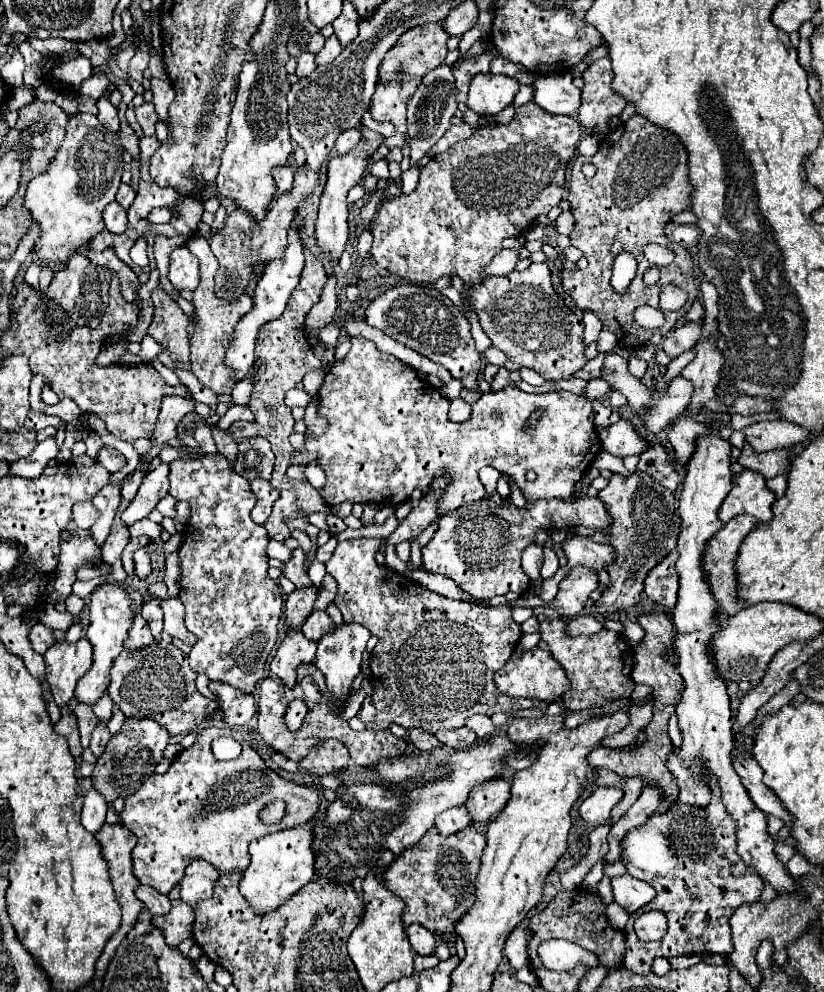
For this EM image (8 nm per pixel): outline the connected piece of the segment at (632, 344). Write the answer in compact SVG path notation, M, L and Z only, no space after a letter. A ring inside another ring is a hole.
M634 115L632 119L628 119L626 123L622 123L620 127L612 129L602 141L600 141L600 147L596 151L596 155L592 157L582 157L578 155L574 159L574 165L572 165L572 173L570 173L570 195L568 195L568 201L570 201L570 207L572 207L572 213L574 213L574 219L576 219L576 227L574 231L570 233L570 241L574 247L578 247L584 257L588 259L588 267L586 269L576 269L576 271L562 271L562 285L564 289L572 295L574 303L580 307L580 309L592 309L600 321L604 323L604 329L610 329L616 337L618 337L618 345L622 347L630 347L630 349L636 349L636 347L642 347L648 343L648 339L656 333L656 331L650 331L650 329L642 329L636 321L634 321L634 309L640 307L640 305L652 305L652 307L658 307L658 295L660 295L660 287L662 285L676 285L680 287L682 291L686 291L688 295L688 301L682 309L678 311L670 311L666 313L666 325L662 329L658 329L658 333L666 335L680 319L684 319L684 315L690 311L690 305L692 301L696 299L698 295L698 287L696 287L696 279L694 279L694 259L692 255L688 255L688 251L680 245L674 245L670 243L668 239L664 239L664 227L666 223L672 221L672 217L676 213L682 213L682 211L688 211L690 205L692 205L692 183L688 181L688 151L686 147L682 145L682 141L672 133L672 131L666 131L658 125L652 125L648 119L644 119L642 115ZM584 161L590 161L594 167L596 167L596 175L592 179L584 177L582 171L580 171L580 165ZM648 243L662 243L666 247L670 247L674 253L676 253L676 259L666 265L666 267L660 267L660 281L656 287L646 287L642 283L642 277L644 277L644 271L650 269L652 265L648 263L648 259L644 257L644 245ZM622 251L628 251L634 255L634 259L638 261L638 273L634 277L634 281L630 283L630 291L628 291L628 301L626 297L620 297L614 293L612 285L610 285L610 277L612 277L612 265L614 265L614 259L622 253Z

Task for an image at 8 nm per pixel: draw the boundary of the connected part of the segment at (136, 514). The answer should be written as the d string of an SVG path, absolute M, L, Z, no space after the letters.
M160 463L144 477L136 497L122 513L126 525L132 525L134 521L148 517L148 513L156 507L156 503L168 493L168 471L170 467L166 463Z

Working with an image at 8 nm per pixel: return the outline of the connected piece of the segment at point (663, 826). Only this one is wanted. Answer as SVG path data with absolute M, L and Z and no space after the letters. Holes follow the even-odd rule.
M716 779L710 781L712 799L706 807L694 807L676 801L664 813L648 817L648 821L626 835L622 857L632 877L648 881L656 889L656 899L632 913L626 923L626 959L624 967L636 975L648 975L656 957L676 957L704 953L704 935L708 937L708 953L730 955L732 931L730 917L744 905L760 899L764 887L760 875L742 863L736 853L738 825L722 803L722 789ZM648 909L664 909L670 917L670 929L660 941L644 943L634 933L634 917Z

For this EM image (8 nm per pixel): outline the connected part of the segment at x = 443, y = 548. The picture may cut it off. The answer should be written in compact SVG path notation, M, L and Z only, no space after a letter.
M574 495L568 501L557 498L526 501L524 509L518 509L512 497L502 499L500 505L484 497L440 517L438 531L432 541L422 547L422 565L434 565L438 573L450 577L462 591L476 599L506 595L508 591L522 595L530 585L530 579L520 567L522 551L534 541L540 529L566 525L584 525L594 531L604 531L612 525L612 517L602 499L588 495Z

